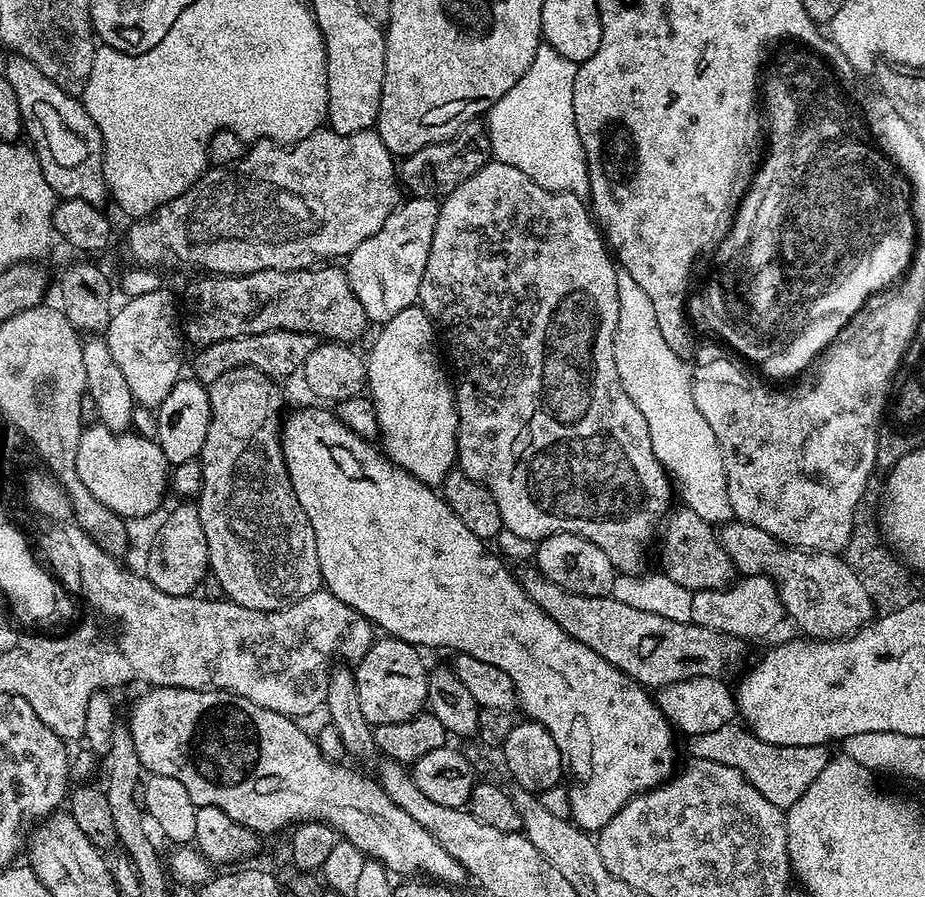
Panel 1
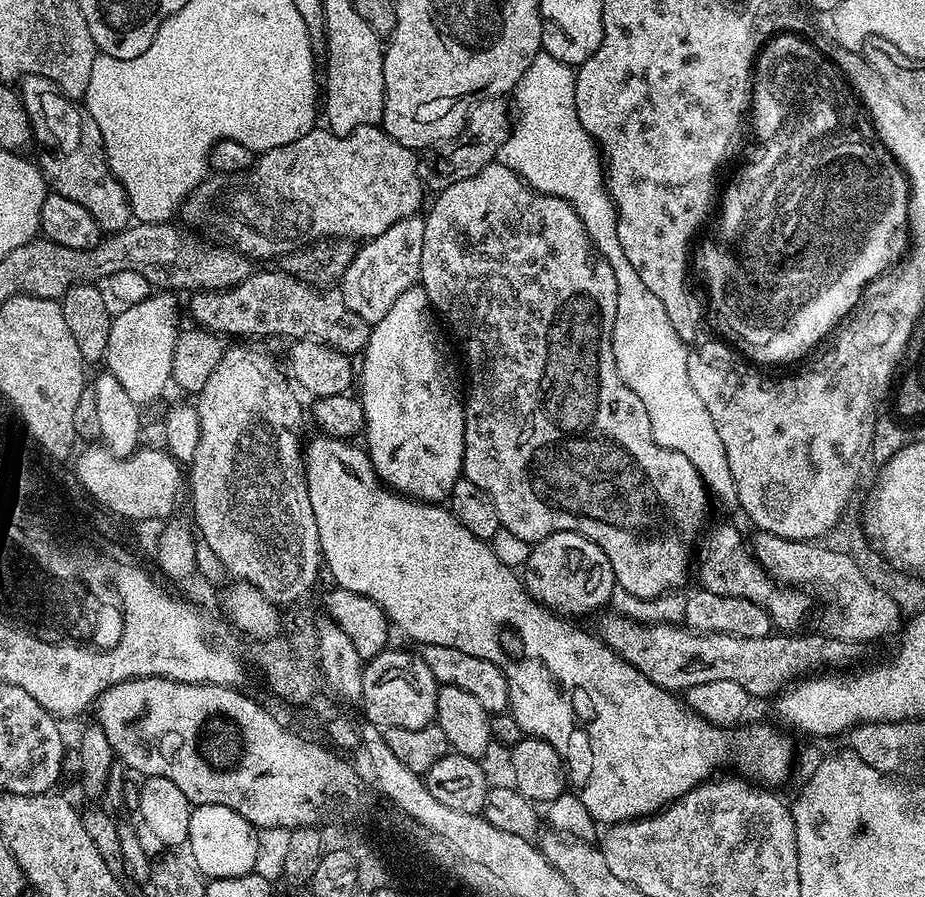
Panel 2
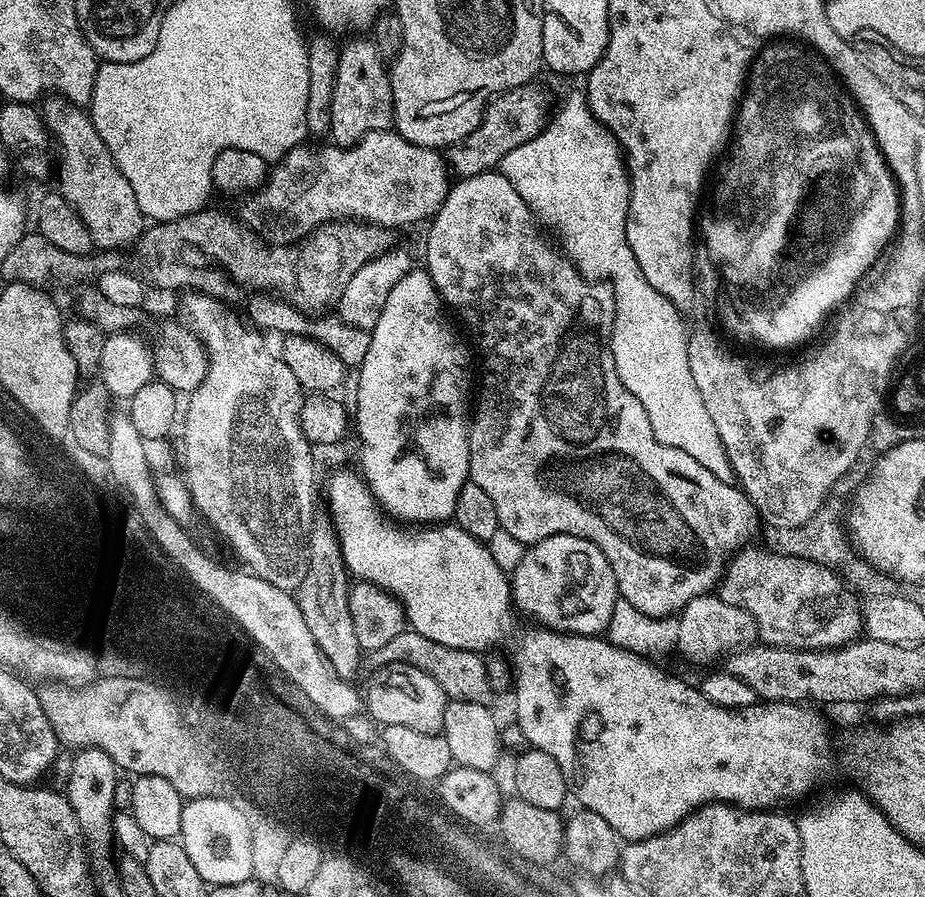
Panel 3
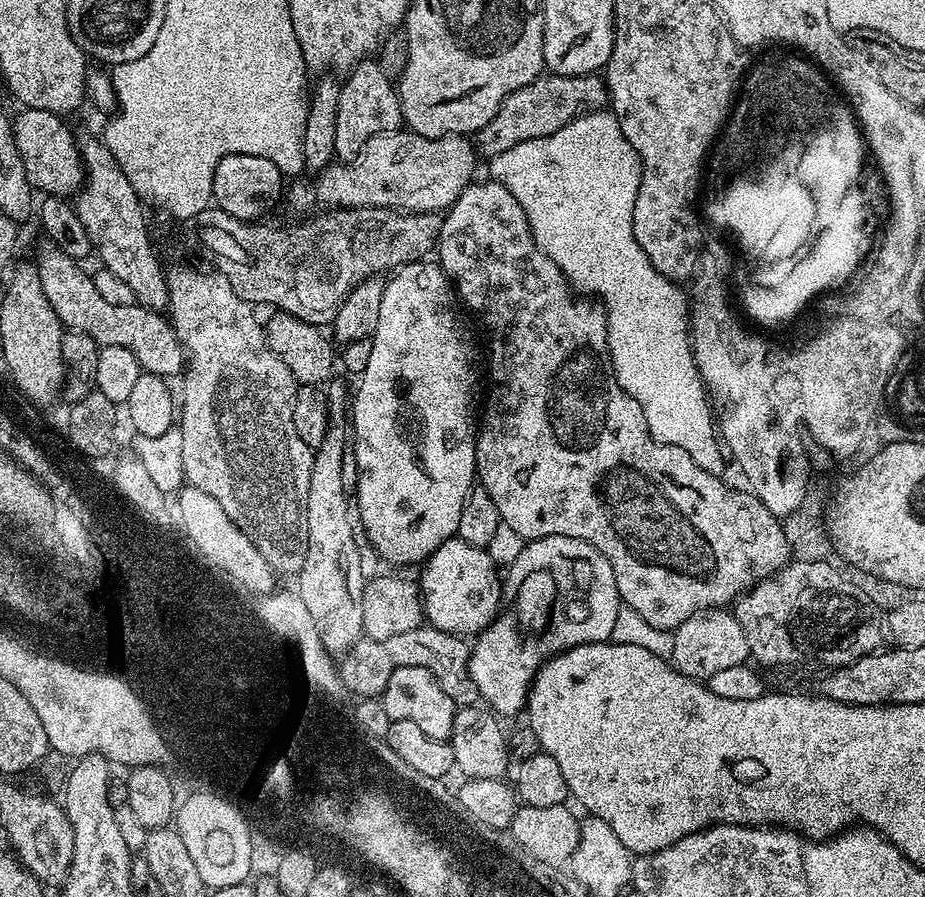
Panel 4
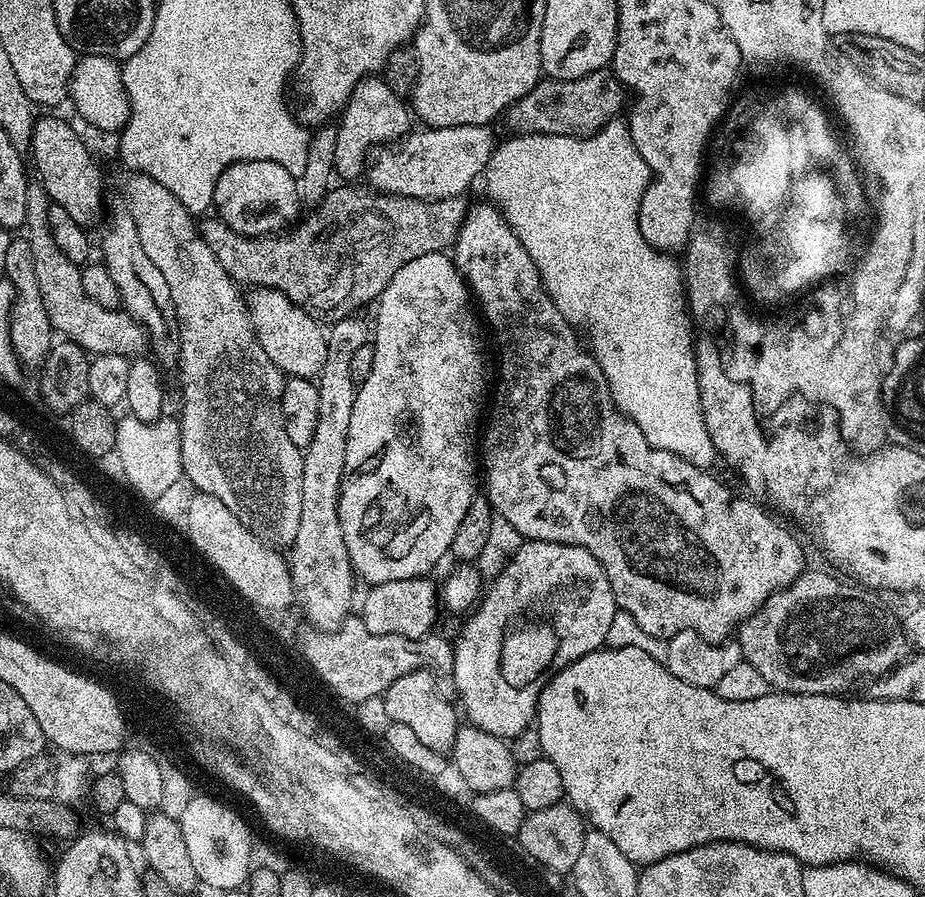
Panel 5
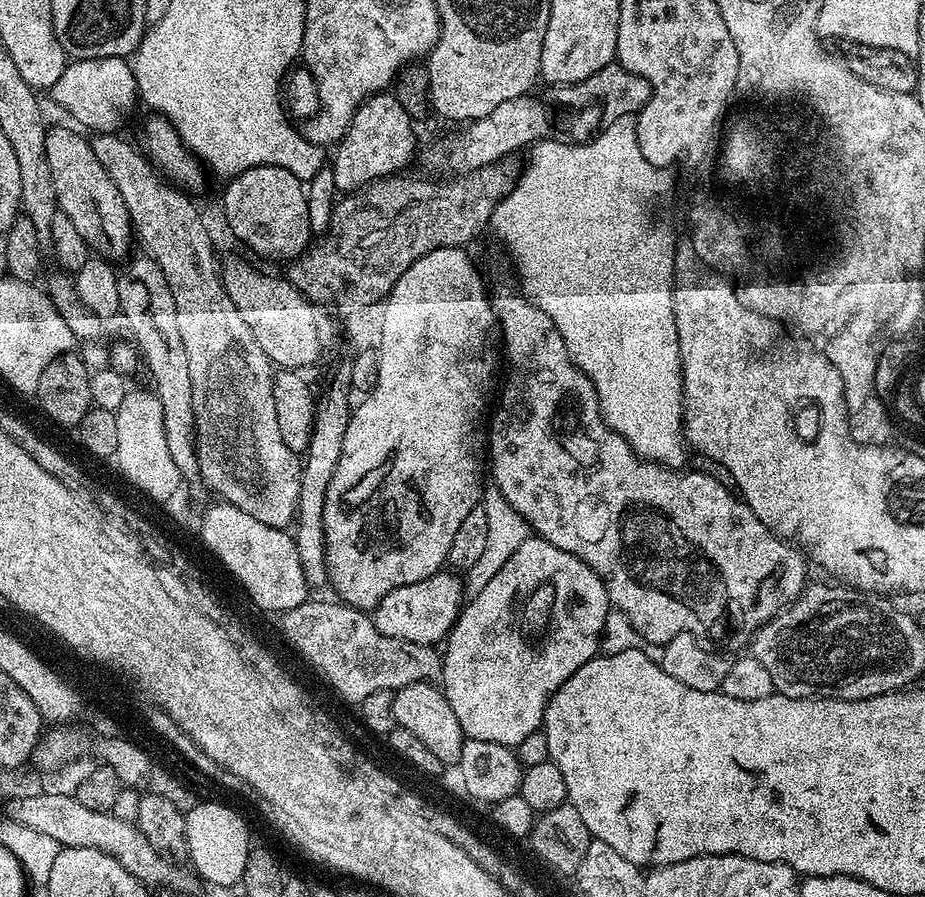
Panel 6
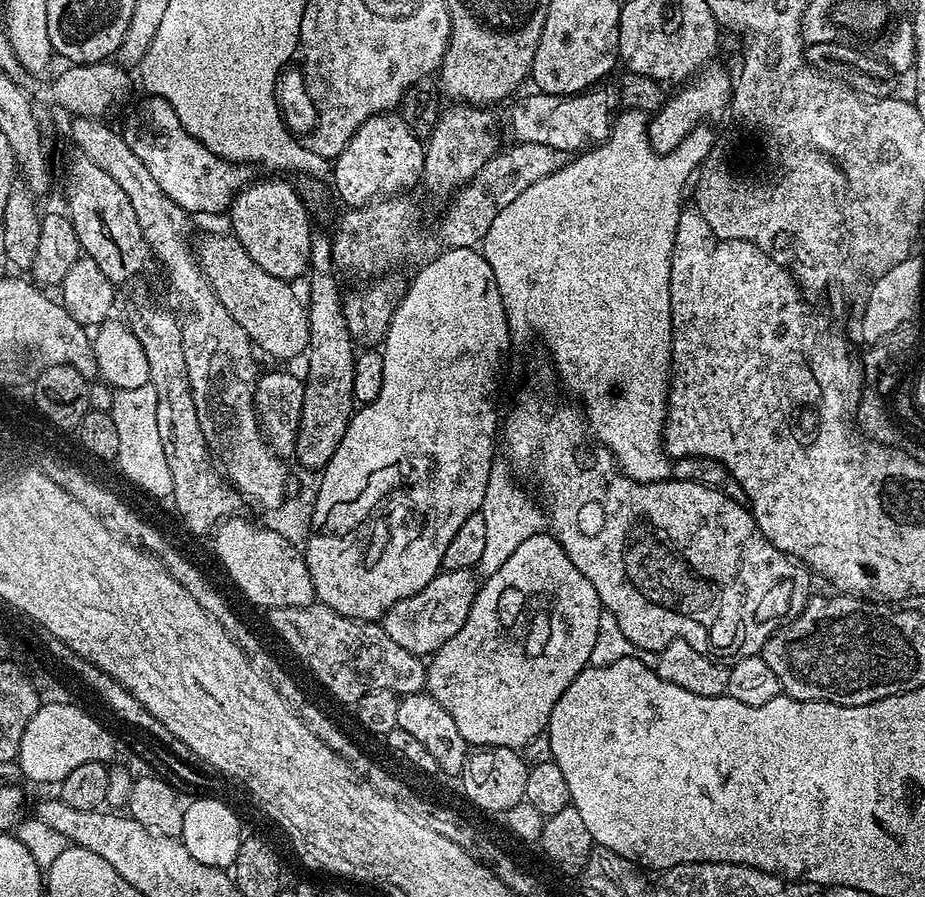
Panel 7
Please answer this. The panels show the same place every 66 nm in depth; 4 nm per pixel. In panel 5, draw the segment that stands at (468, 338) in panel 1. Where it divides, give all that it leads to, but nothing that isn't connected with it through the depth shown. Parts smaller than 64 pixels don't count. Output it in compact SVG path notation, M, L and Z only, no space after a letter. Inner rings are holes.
M473 203L469 207L460 233L456 236L454 259L457 270L468 281L469 289L486 324L488 319L489 326L500 335L500 381L496 384L492 413L489 416L487 413L486 423L482 428L482 484L483 487L484 484L488 487L486 495L492 503L493 513L506 518L506 522L510 522L510 526L514 526L514 530L518 530L524 540L545 540L582 546L582 550L590 550L590 554L598 558L602 570L606 570L606 578L610 578L617 609L632 615L634 622L638 622L638 626L642 626L646 634L654 634L654 638L669 641L674 634L690 630L712 644L727 641L731 637L728 635L731 632L733 635L774 593L790 586L800 577L800 573L805 571L803 546L774 517L768 516L766 509L759 508L754 501L747 500L744 496L735 496L722 481L711 476L711 471L694 466L666 450L658 450L650 446L650 442L646 442L636 423L617 410L600 363L593 358L591 351L586 350L585 341L576 337L577 329L552 305L552 299L540 282L540 275L530 254L526 254L526 246L518 242L518 234L514 234L499 207L495 203L487 203Z

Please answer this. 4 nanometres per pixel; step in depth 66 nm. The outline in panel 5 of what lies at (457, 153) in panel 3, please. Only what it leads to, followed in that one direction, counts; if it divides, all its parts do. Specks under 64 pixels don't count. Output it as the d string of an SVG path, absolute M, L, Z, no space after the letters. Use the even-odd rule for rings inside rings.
M599 68L597 72L573 80L541 78L530 94L518 98L518 102L508 107L506 119L513 128L511 131L516 134L576 136L596 132L603 124L617 119L625 108L624 83L608 68Z

